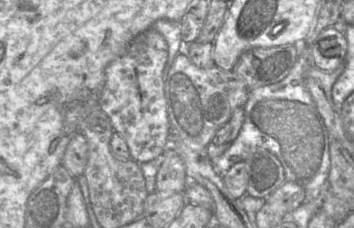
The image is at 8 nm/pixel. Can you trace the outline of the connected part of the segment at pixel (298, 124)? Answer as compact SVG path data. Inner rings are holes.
M301 40L295 43L298 50L298 57L289 74L283 80L250 89L248 100L244 105L244 123L238 136L220 156L212 161L215 170L223 176L235 163L247 161L254 152L261 149L269 150L280 160L287 181L296 182L305 189L306 202L323 201L331 166L330 134L315 101L306 87L305 74L312 63L309 59L309 45L306 46L304 42L305 40Z

